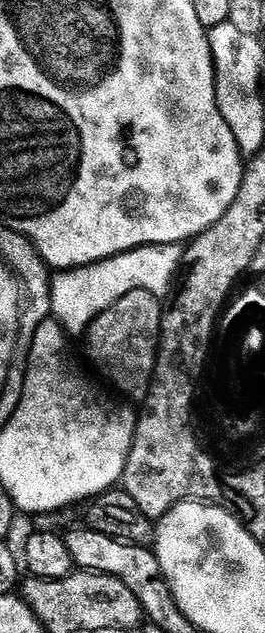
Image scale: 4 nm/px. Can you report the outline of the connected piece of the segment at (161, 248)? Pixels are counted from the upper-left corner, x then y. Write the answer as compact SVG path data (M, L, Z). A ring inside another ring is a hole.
M153 245L138 247L136 251L124 251L110 259L102 259L96 265L80 268L81 288L77 291L77 304L66 313L63 323L74 332L84 332L100 311L106 311L119 297L135 289L150 291L158 297L165 297L169 291L169 282L173 274L181 267L182 248L177 245ZM74 327L74 328L73 328Z

